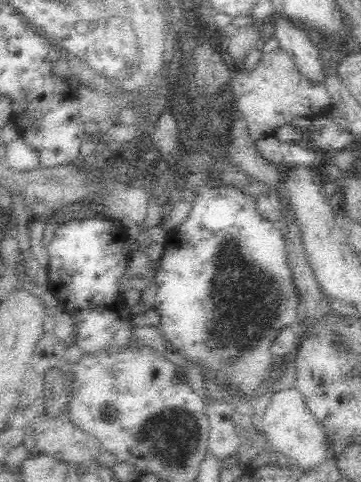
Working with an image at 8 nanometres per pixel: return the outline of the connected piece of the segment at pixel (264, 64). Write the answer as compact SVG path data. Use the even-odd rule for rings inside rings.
M281 46L275 50L262 51L262 57L253 68L233 65L228 85L233 100L247 117L249 132L256 141L277 134L276 128L290 124L293 119L325 113L330 103L328 90L303 80L291 57Z

